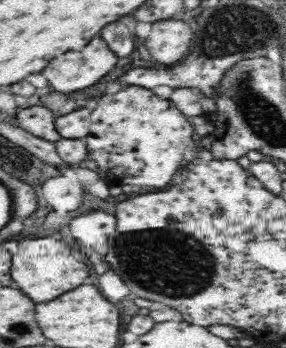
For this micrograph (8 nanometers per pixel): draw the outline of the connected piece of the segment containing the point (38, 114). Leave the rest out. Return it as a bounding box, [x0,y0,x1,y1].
[16,106,61,142]

